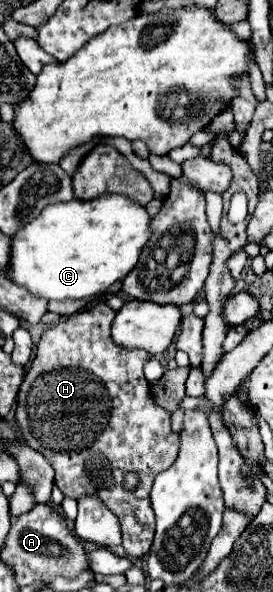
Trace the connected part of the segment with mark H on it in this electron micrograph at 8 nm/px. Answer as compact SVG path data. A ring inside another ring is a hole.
M104 301L98 303L42 333L36 359L20 385L16 421L24 441L32 449L40 451L54 467L58 489L72 499L78 499L80 495L98 495L120 519L122 547L126 555L140 559L149 552L155 535L155 514L148 499L152 481L176 461L180 445L178 435L170 429L170 415L152 401L150 387L142 371L150 353L144 349L124 349L116 345L110 335L110 325L116 313L104 305ZM128 471L136 471L140 475L140 485L132 493L122 487Z

